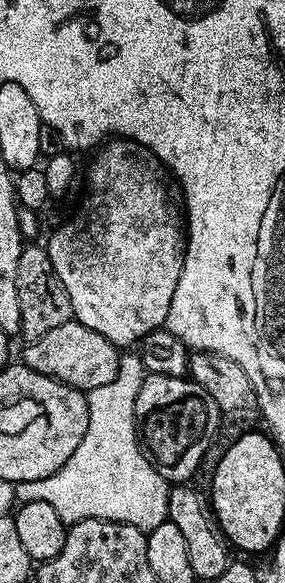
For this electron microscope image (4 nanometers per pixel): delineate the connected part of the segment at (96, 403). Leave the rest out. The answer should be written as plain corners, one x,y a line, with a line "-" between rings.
124,354
113,381
101,385
101,389
86,392
89,429
85,429
85,437
73,457
55,475
16,483
16,500
19,503
45,501
57,509
68,525
83,519
108,519
128,523
146,533
168,522
169,484
149,465
135,433
135,402
144,378
142,358
138,354

